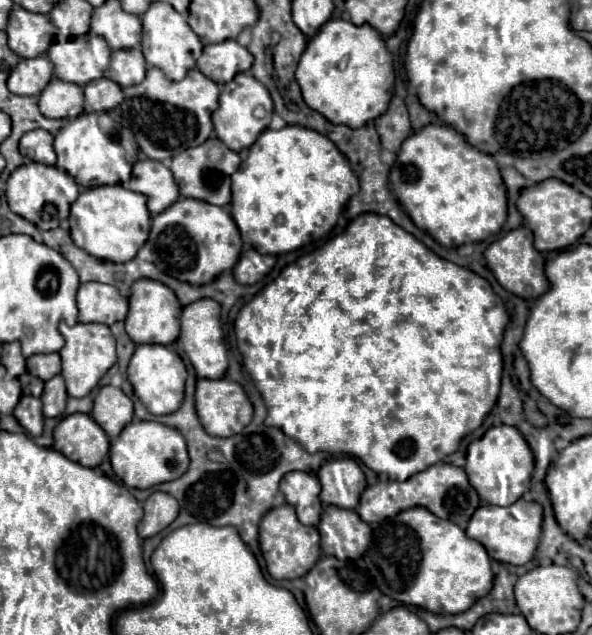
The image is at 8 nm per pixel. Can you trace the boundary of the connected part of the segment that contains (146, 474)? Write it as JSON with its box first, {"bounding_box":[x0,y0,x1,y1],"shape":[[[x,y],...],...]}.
{"bounding_box":[110,420,190,488],"shape":[[[134,420],[130,422],[110,445],[110,463],[116,476],[128,486],[128,488],[152,488],[162,482],[170,482],[180,478],[190,464],[188,450],[184,436],[168,428],[160,422],[144,422]]]}

